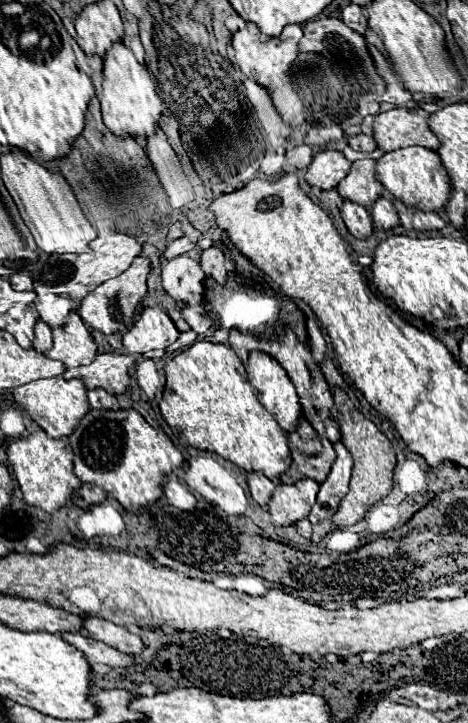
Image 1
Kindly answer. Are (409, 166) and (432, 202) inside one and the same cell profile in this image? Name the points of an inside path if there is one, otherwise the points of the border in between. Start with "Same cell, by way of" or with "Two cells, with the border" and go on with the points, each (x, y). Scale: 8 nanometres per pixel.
Same cell, by way of (421, 185)

